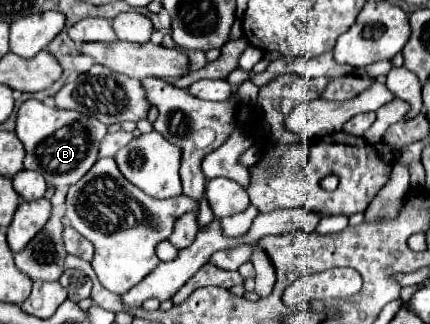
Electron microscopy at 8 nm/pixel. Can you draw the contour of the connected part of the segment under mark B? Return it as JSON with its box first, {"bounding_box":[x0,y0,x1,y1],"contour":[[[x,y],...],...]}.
{"bounding_box":[16,99,108,187],"contour":[[[26,99],[18,111],[16,135],[26,149],[24,169],[38,171],[52,187],[70,187],[82,179],[98,161],[98,147],[108,133],[108,125],[78,111],[48,107],[38,99]]]}

